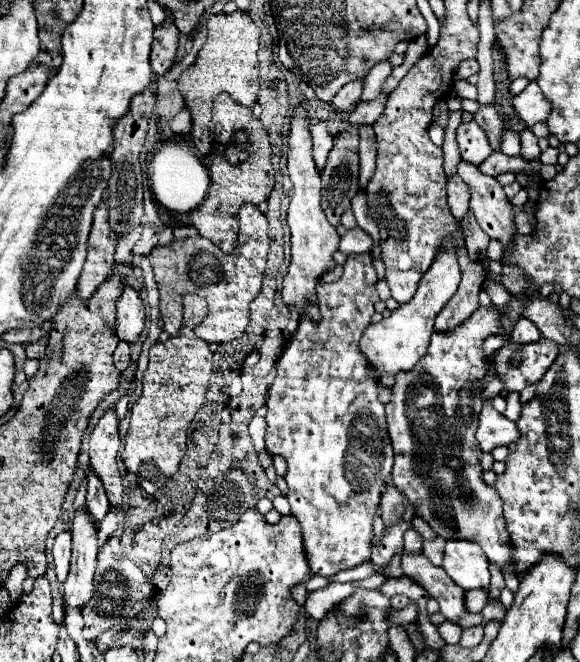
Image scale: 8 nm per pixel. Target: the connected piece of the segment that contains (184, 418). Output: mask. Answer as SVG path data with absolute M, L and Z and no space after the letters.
M187 294L183 298L183 310L185 310L183 320L187 320L187 322L181 326L179 336L169 338L167 342L157 342L149 350L149 366L143 376L143 392L141 392L141 398L131 408L131 428L125 436L125 450L121 454L127 470L137 474L139 484L145 492L149 492L149 488L153 490L153 484L157 484L163 478L171 478L179 470L179 464L187 452L189 424L191 424L193 416L197 414L197 410L203 406L205 392L209 386L213 352L209 350L209 344L205 340L199 340L193 334L193 326L197 326L203 320L203 316L207 314L207 304L197 294Z

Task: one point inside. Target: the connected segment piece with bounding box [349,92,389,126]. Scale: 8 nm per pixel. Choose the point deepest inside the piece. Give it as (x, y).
(365, 112)

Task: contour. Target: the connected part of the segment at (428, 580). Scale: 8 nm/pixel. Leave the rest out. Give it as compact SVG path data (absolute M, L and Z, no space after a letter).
M423 554L419 556L405 556L401 560L401 568L405 576L417 580L437 602L439 602L439 612L453 624L459 622L463 614L467 614L465 608L465 590L457 588L449 576L445 576L443 568L433 566L429 560L425 560Z

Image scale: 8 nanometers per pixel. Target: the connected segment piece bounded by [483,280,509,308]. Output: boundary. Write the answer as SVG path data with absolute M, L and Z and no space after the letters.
M487 280L485 282L485 286L483 286L483 290L489 294L489 298L491 298L491 302L499 308L499 306L503 306L503 302L507 302L509 300L509 294L507 294L507 290L499 284L499 282L493 282L493 280Z

